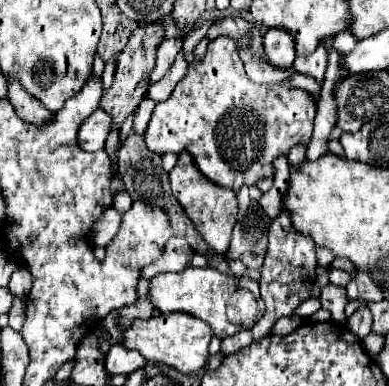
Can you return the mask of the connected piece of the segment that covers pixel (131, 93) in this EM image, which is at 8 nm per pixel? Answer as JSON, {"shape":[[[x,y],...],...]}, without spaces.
{"shape":[[[149,23],[149,25],[139,25],[133,35],[129,37],[127,47],[121,51],[121,55],[117,57],[117,65],[115,65],[115,77],[113,77],[113,85],[103,93],[103,99],[99,103],[99,107],[111,115],[111,131],[121,129],[123,121],[137,109],[137,105],[141,103],[141,99],[145,97],[145,91],[149,87],[149,73],[155,67],[155,51],[157,45],[163,41],[163,27],[161,23]]]}

